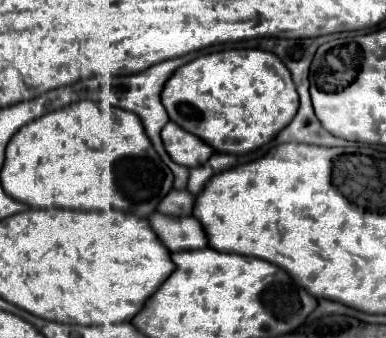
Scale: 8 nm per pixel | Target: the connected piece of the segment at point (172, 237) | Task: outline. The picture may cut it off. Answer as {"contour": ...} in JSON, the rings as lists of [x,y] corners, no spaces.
{"contour":[[[153,212],[149,216],[149,222],[155,230],[155,234],[161,238],[161,242],[171,250],[197,250],[197,248],[207,248],[207,234],[201,226],[201,222],[193,216],[189,218],[173,218],[173,216],[163,216],[159,212]]]}

